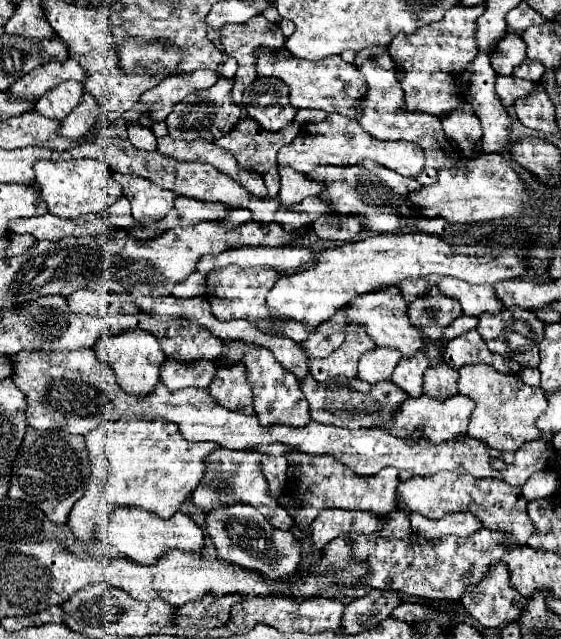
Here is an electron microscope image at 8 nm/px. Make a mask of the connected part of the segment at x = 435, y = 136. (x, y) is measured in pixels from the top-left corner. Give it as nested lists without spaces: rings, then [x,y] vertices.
[[[375,47],[375,49],[361,49],[355,61],[357,69],[361,69],[361,73],[365,73],[365,79],[369,81],[369,97],[365,97],[365,113],[359,117],[359,123],[363,125],[363,129],[377,139],[387,139],[387,141],[413,141],[417,143],[425,153],[435,153],[441,151],[441,157],[425,157],[425,169],[421,175],[417,175],[415,179],[421,181],[421,185],[433,185],[433,181],[437,181],[437,171],[441,169],[441,165],[445,163],[453,163],[459,159],[459,153],[455,151],[453,145],[449,145],[443,129],[441,129],[441,121],[429,113],[421,113],[421,111],[409,111],[409,115],[395,115],[399,111],[405,111],[405,99],[403,99],[403,89],[401,83],[395,77],[395,63],[389,57],[385,47]]]

